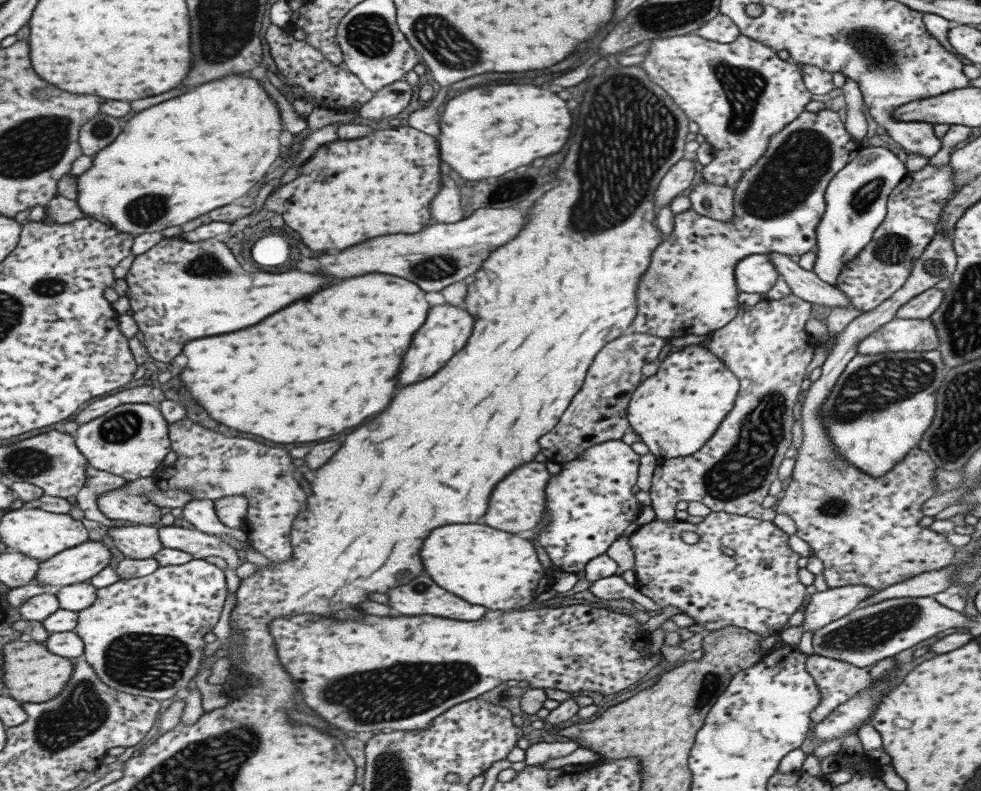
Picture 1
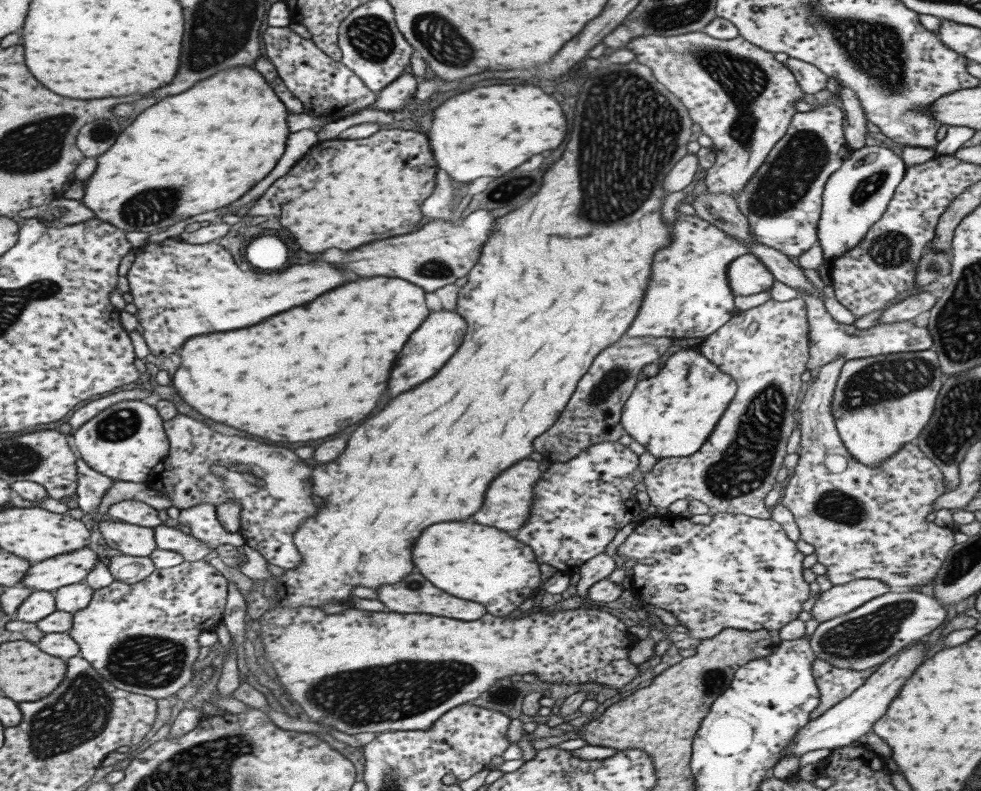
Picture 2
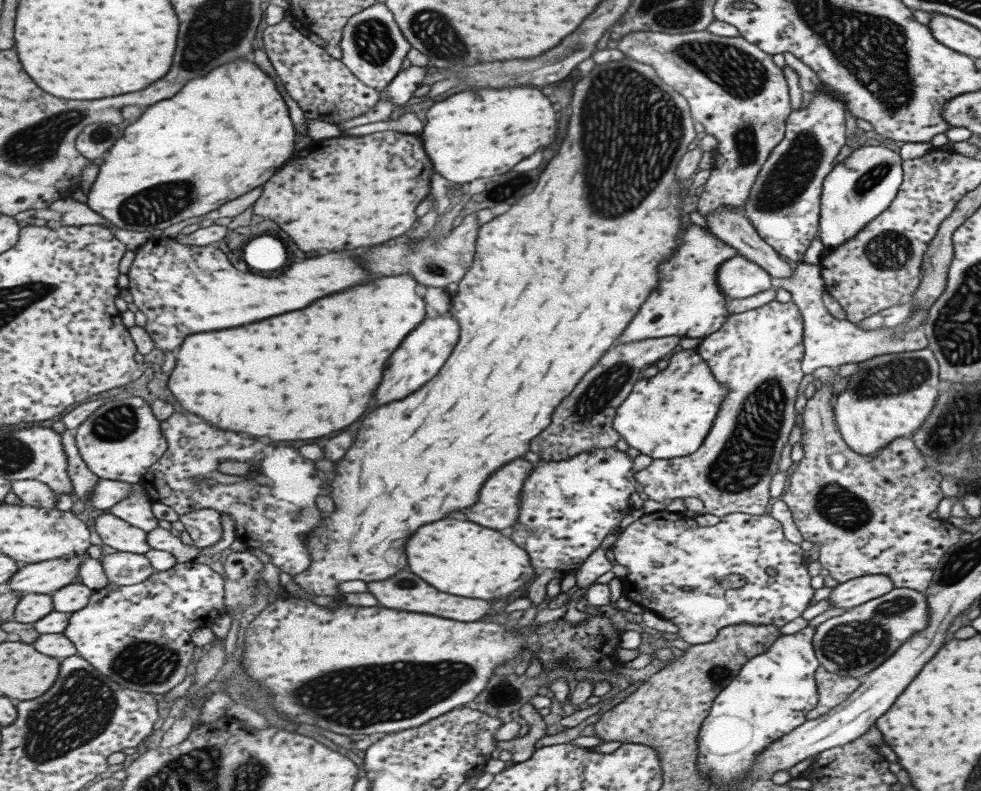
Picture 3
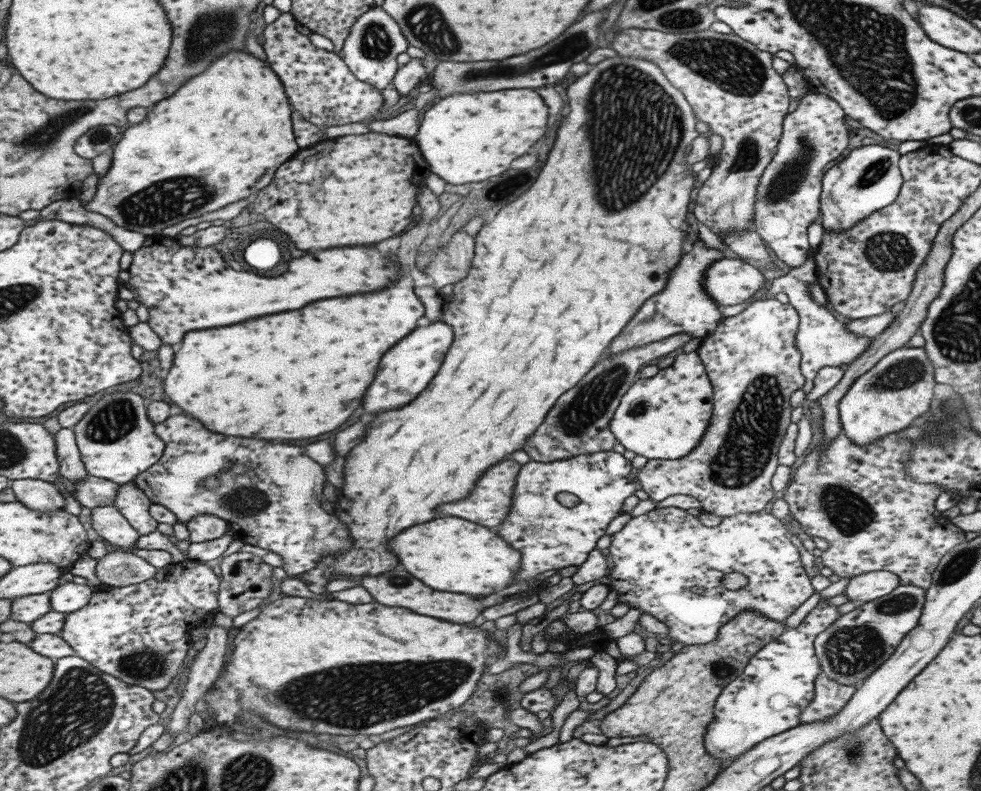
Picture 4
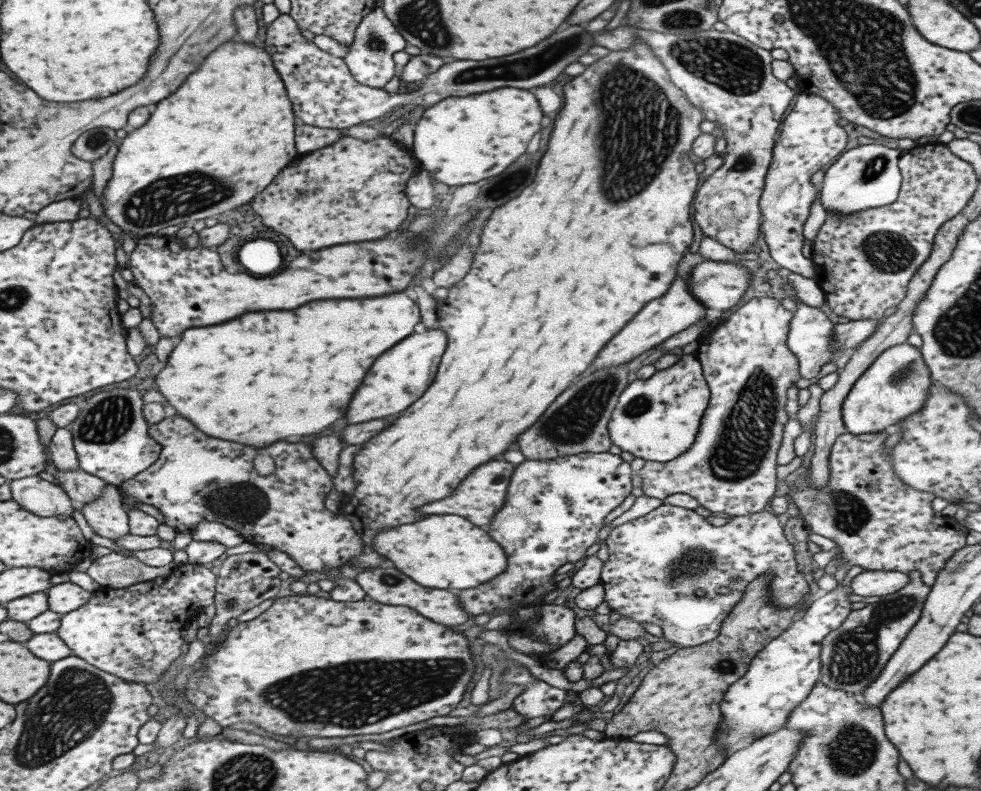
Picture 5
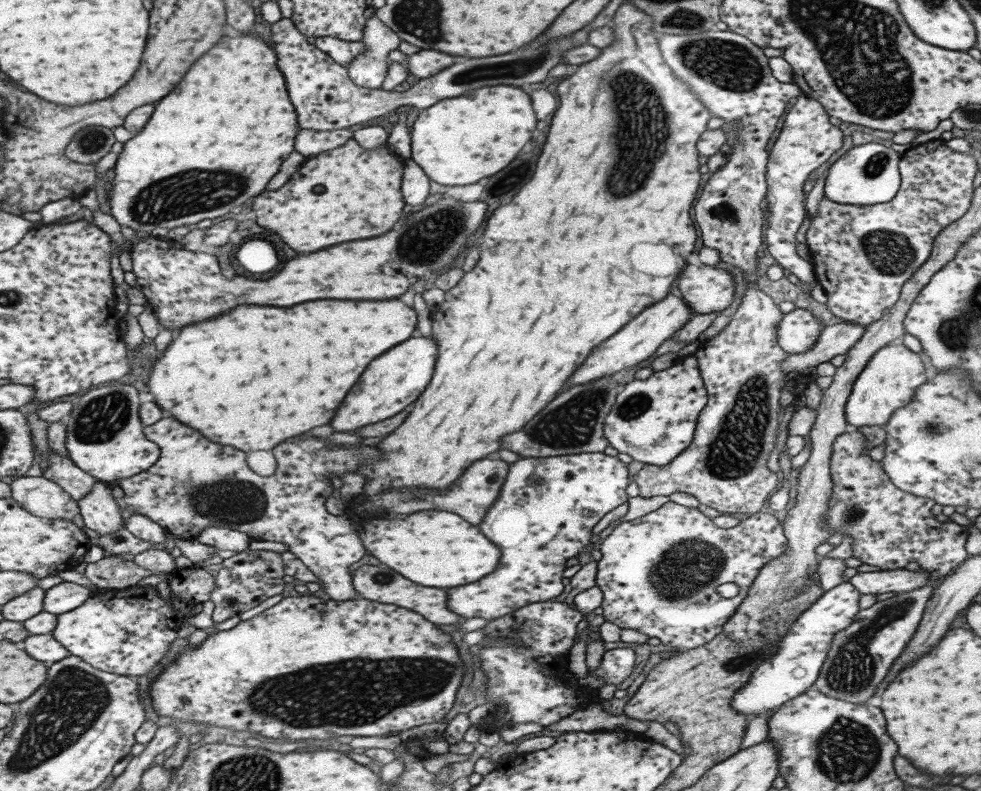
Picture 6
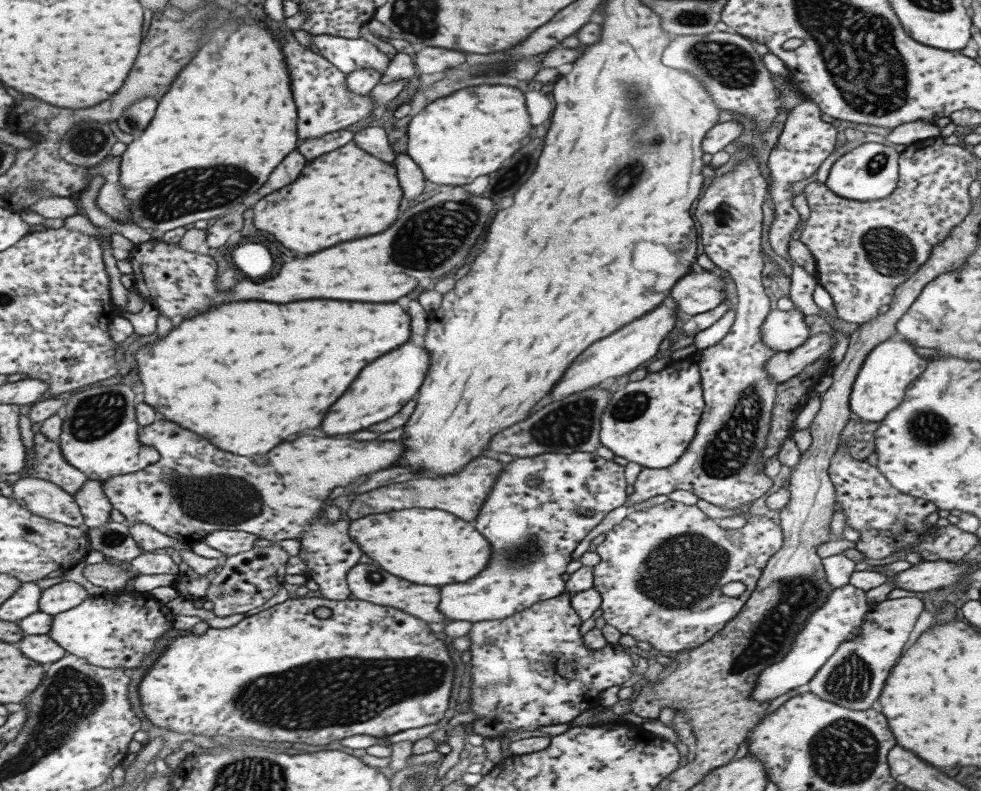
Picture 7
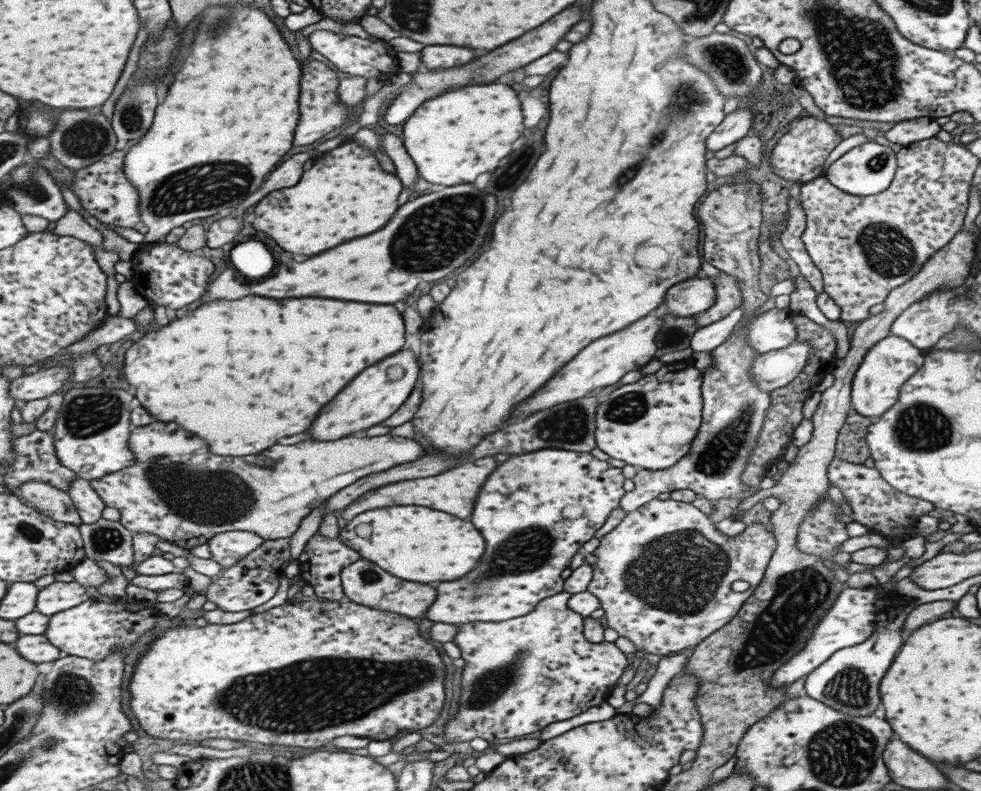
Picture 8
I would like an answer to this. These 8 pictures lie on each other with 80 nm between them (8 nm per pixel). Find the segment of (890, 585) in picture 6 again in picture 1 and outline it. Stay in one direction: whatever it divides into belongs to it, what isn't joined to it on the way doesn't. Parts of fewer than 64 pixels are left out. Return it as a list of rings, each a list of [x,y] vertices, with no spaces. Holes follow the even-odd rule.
[[[847,585],[839,588],[816,591],[809,598],[803,611],[803,632],[811,630],[815,632],[818,628],[833,622],[849,612],[861,606],[872,590],[865,585]]]

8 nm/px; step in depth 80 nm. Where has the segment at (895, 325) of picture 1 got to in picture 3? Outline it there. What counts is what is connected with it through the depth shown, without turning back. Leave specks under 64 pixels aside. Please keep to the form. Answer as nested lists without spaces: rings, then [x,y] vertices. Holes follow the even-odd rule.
[[[800,261],[788,277],[770,277],[771,288],[747,298],[728,301],[726,310],[730,315],[741,314],[741,312],[759,308],[759,306],[775,300],[776,289],[783,289],[789,292],[789,295],[791,295],[790,302],[795,304],[803,318],[803,359],[801,360],[800,369],[805,376],[811,374],[815,368],[821,368],[821,366],[828,366],[833,370],[843,364],[863,363],[865,360],[875,356],[913,352],[913,350],[923,350],[923,348],[927,347],[926,336],[919,328],[905,331],[903,326],[897,326],[893,329],[865,331],[857,328],[856,324],[847,320],[836,320],[833,316],[830,316],[821,300],[825,284],[821,278],[820,270],[820,265]]]

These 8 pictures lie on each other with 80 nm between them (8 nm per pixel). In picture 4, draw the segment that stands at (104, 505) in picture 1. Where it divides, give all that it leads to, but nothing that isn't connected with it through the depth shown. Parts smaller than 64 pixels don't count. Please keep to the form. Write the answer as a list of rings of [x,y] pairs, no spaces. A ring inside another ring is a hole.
[[[136,483],[121,485],[116,503],[120,511],[141,535],[151,534],[157,530],[159,522],[149,514],[152,500],[143,490],[137,488]]]

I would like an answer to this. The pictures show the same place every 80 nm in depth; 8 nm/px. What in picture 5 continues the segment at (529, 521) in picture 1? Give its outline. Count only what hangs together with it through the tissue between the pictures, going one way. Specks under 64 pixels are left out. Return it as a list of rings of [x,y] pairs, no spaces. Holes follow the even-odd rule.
[[[489,460],[489,462],[481,464],[477,470],[473,470],[473,474],[469,478],[465,478],[461,482],[461,488],[453,490],[453,494],[449,498],[429,502],[429,504],[417,508],[417,512],[423,512],[423,514],[455,514],[455,516],[461,516],[461,518],[473,522],[475,526],[487,524],[491,520],[493,513],[505,500],[506,488],[509,476],[513,472],[513,466],[514,464],[503,462],[503,460]]]

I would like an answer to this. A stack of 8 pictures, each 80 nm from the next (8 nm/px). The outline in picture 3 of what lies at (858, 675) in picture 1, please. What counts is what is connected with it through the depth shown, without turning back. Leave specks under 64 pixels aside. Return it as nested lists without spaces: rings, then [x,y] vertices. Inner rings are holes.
[[[819,665],[814,672],[817,702],[805,715],[806,720],[817,718],[844,700],[859,686],[861,678],[837,676]]]

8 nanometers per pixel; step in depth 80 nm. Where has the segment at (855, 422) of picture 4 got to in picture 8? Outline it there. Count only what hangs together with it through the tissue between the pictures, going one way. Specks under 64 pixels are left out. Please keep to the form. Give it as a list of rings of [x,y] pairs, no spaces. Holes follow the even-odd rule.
[[[887,335],[878,340],[855,369],[851,379],[850,401],[852,411],[865,418],[879,418],[897,400],[898,390],[923,362],[923,352],[904,338]]]

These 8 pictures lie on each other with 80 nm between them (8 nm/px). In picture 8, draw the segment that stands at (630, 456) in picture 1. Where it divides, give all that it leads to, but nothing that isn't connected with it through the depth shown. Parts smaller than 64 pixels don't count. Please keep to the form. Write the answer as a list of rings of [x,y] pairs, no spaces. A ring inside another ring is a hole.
[[[541,447],[530,453],[510,455],[509,460],[499,464],[479,487],[469,516],[485,540],[485,554],[481,554],[475,568],[463,578],[439,582],[439,586],[435,586],[437,598],[429,610],[425,610],[425,618],[457,625],[499,622],[523,616],[541,599],[561,592],[563,580],[559,574],[568,568],[573,555],[581,551],[582,544],[601,528],[611,510],[618,507],[620,498],[626,493],[621,487],[623,480],[620,468],[610,467],[607,461],[595,459],[590,453]]]

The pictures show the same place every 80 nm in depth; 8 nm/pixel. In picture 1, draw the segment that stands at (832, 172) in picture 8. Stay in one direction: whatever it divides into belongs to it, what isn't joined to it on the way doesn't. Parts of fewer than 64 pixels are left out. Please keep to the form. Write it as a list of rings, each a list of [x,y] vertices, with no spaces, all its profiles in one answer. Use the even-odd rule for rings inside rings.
[[[862,147],[841,170],[838,170],[824,190],[825,208],[815,227],[815,262],[812,271],[821,281],[835,285],[844,264],[851,261],[869,241],[886,213],[888,194],[908,173],[905,165],[887,148]]]

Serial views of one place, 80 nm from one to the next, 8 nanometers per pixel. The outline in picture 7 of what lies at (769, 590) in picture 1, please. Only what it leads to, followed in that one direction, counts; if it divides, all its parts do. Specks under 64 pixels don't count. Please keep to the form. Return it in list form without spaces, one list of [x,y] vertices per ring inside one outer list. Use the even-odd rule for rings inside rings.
[[[667,499],[663,504],[650,506],[642,511],[629,511],[624,519],[605,533],[605,538],[595,548],[595,552],[599,556],[599,563],[592,567],[592,589],[599,593],[600,609],[602,610],[605,624],[613,626],[622,635],[628,634],[632,636],[636,641],[648,642],[655,650],[676,655],[680,650],[689,650],[707,642],[718,630],[724,627],[726,622],[729,622],[740,611],[750,592],[754,589],[756,580],[759,578],[763,567],[767,564],[767,560],[780,549],[782,540],[783,535],[779,525],[763,517],[763,515],[753,515],[747,518],[745,524],[737,530],[723,530],[717,526],[717,520],[707,517],[695,505],[687,506],[682,502]],[[727,582],[742,582],[745,585],[744,592],[735,597],[722,595],[721,586],[727,584]]]

